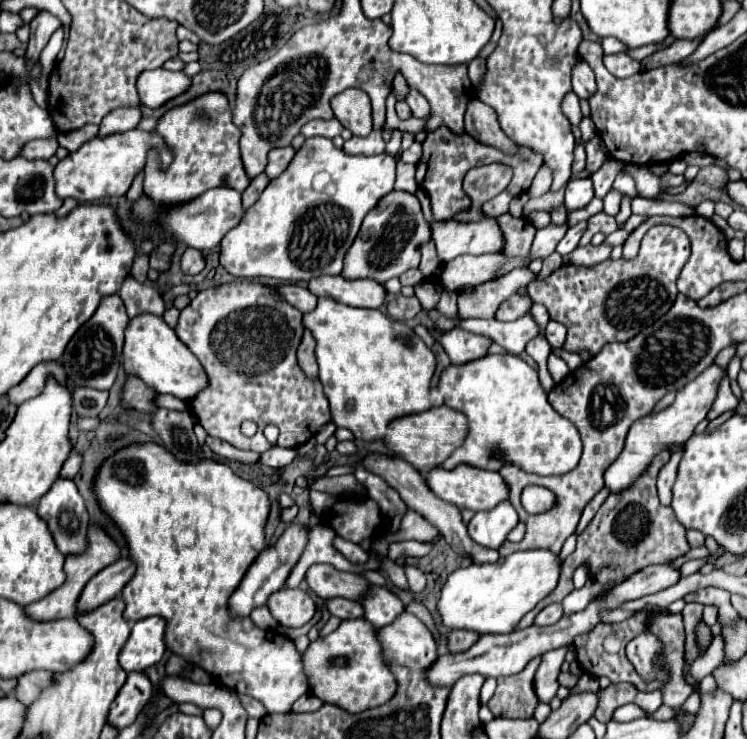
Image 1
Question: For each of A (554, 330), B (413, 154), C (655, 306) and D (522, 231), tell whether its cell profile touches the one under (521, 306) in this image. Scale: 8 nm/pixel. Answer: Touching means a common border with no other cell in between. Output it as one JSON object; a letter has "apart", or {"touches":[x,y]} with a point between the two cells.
{"A":"apart","B":"apart","C":{"touches":[530,297]},"D":"apart"}

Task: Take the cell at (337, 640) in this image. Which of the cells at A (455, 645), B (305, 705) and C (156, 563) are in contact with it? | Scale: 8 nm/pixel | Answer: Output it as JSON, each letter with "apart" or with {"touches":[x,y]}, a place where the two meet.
{"A":"apart","B":{"touches":[317,696]},"C":{"touches":[306,673]}}

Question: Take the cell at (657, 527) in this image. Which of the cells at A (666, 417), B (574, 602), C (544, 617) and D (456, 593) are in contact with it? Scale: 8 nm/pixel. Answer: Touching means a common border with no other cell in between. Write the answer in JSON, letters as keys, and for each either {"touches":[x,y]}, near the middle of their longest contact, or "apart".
{"A":{"touches":[641,475]},"B":{"touches":[599,583]},"C":{"touches":[544,607]},"D":{"touches":[544,596]}}

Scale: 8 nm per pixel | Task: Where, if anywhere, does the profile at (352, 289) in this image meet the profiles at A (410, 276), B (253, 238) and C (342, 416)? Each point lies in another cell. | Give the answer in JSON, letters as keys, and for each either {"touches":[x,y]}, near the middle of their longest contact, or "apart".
{"A":"apart","B":{"touches":[324,275]},"C":{"touches":[346,303]}}

